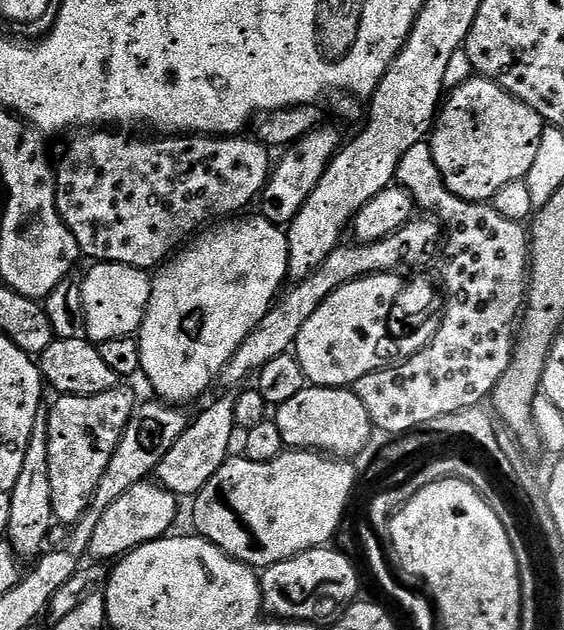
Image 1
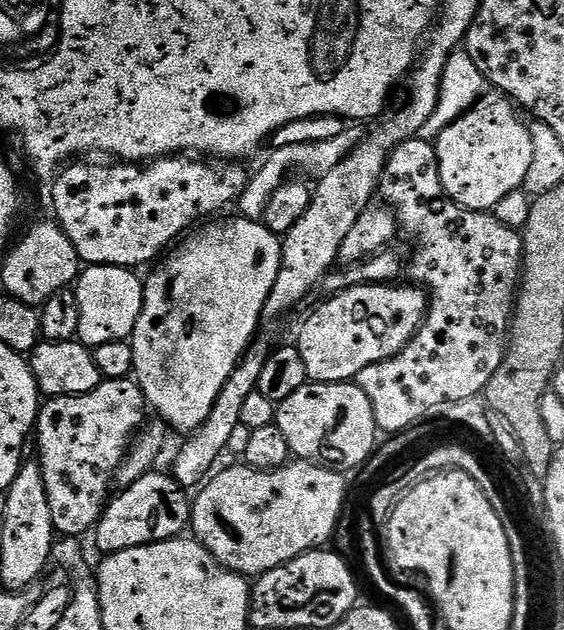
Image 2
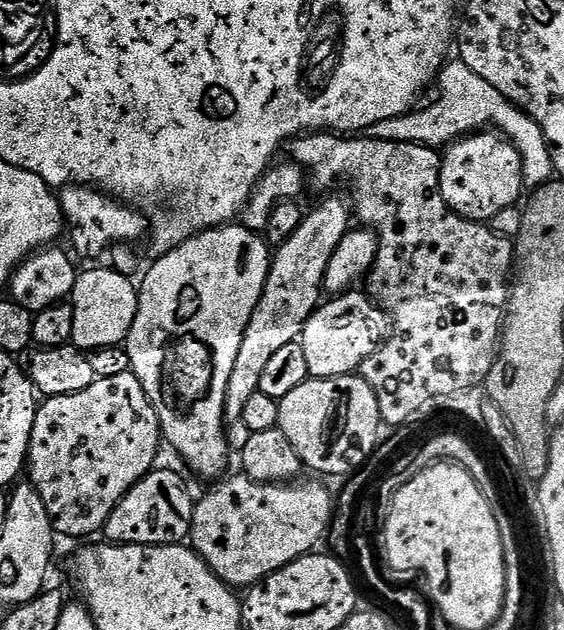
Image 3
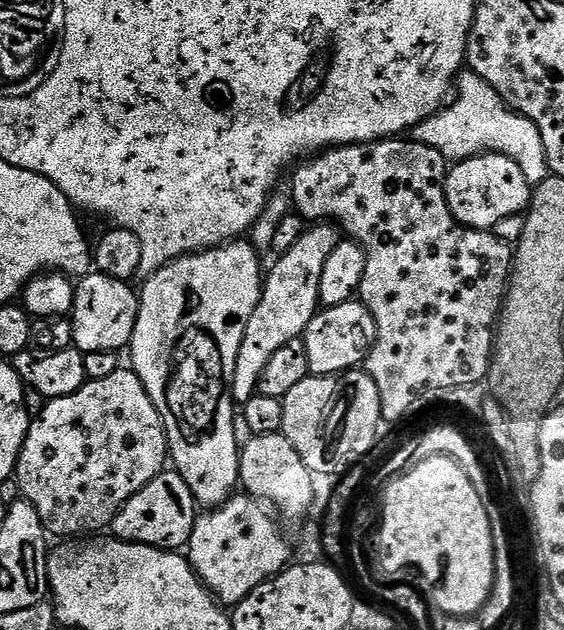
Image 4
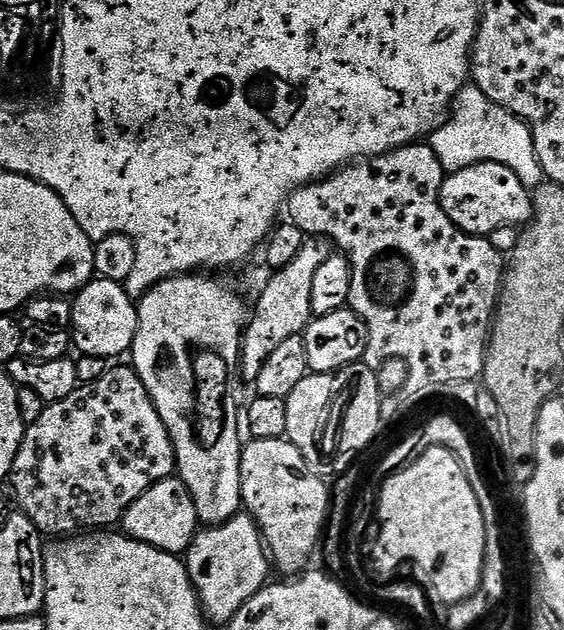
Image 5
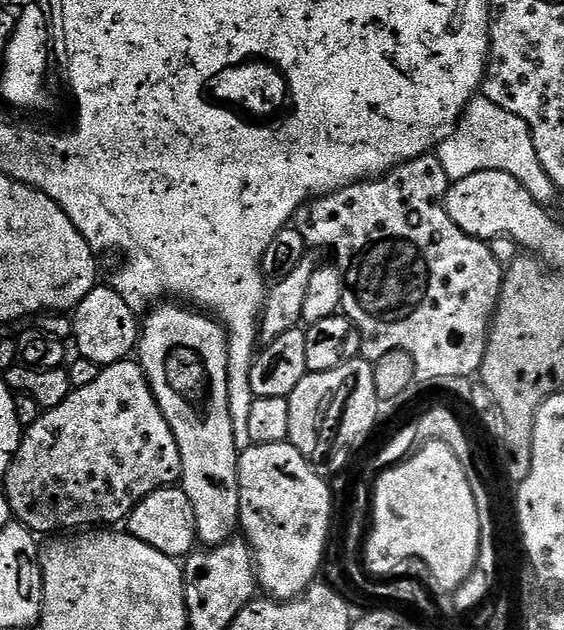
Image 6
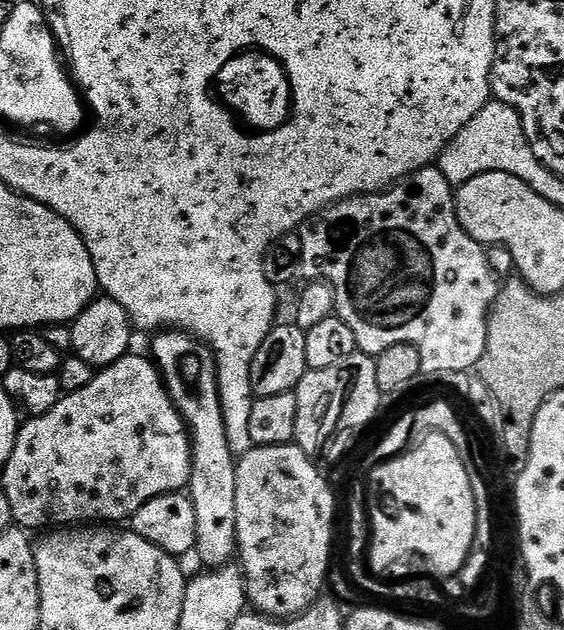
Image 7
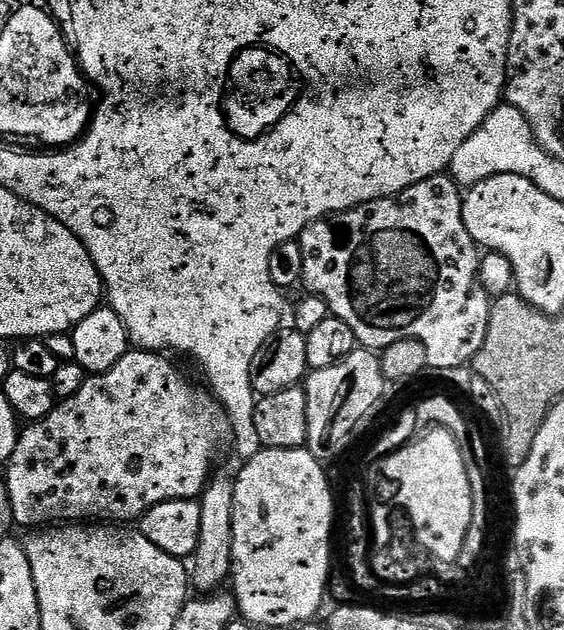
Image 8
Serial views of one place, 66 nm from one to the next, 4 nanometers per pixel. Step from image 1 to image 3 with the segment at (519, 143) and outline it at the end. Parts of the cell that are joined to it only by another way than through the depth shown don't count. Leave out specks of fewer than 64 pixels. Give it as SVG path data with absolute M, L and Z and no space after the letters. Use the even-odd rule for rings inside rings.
M481 130L475 134L469 134L449 144L442 156L440 166L440 193L446 202L446 206L467 220L477 222L490 222L498 210L506 210L517 203L520 192L525 191L524 167L519 150L514 147L507 136L496 130Z

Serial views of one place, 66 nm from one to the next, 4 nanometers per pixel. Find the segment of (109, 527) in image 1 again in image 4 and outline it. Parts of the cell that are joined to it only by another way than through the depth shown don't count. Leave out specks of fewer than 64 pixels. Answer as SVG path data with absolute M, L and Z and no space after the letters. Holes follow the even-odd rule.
M165 470L154 478L154 482L142 486L120 513L113 518L111 535L117 540L126 540L129 544L149 544L151 548L180 550L187 545L190 534L196 525L198 505L190 486L174 470Z

